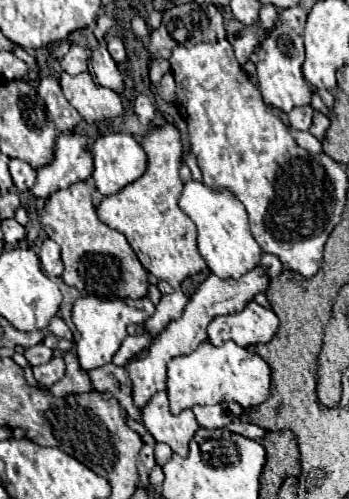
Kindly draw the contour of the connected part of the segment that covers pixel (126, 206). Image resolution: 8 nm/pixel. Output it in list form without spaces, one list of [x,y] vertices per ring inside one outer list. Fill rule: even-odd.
[[[164,125],[154,129],[150,135],[144,137],[142,147],[148,155],[148,169],[146,173],[126,185],[122,191],[118,191],[116,195],[104,197],[102,203],[98,205],[98,217],[102,223],[106,223],[108,227],[120,231],[126,235],[128,243],[132,245],[134,253],[138,255],[140,263],[144,265],[144,269],[148,269],[154,277],[168,281],[174,287],[174,295],[166,295],[158,305],[156,305],[156,313],[150,315],[144,321],[144,333],[148,335],[128,335],[120,349],[114,355],[116,365],[126,365],[134,355],[138,355],[144,347],[150,345],[150,341],[162,331],[162,327],[166,327],[166,323],[178,319],[178,315],[182,315],[184,307],[186,307],[186,295],[180,291],[180,285],[186,277],[200,273],[206,269],[204,259],[198,253],[196,247],[196,227],[190,221],[190,217],[178,207],[178,197],[182,193],[182,179],[180,179],[180,157],[182,157],[182,145],[180,145],[180,133],[174,125]]]

